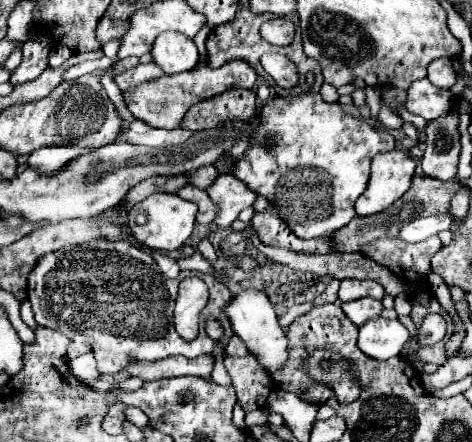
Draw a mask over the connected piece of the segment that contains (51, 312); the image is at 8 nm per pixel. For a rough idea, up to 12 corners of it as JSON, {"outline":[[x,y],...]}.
{"outline":[[122,240],[68,244],[28,276],[36,322],[100,374],[214,350],[172,324],[180,272]]}

